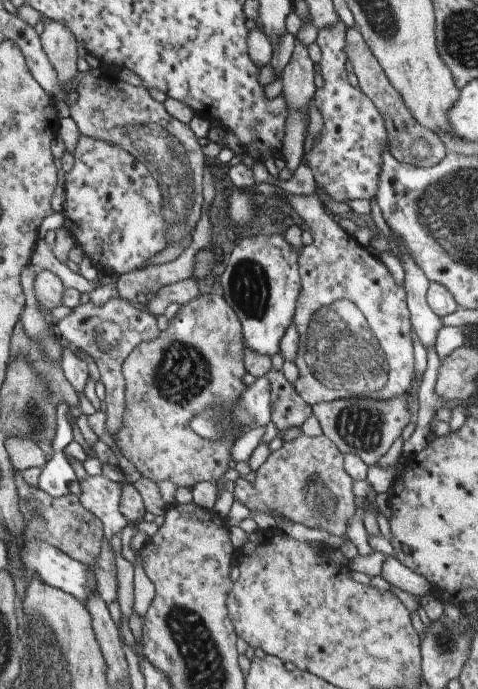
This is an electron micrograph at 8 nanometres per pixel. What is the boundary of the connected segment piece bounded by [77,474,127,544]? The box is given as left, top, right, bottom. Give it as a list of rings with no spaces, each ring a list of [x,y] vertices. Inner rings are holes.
[[[87,474],[77,481],[81,488],[79,502],[102,522],[103,540],[110,544],[112,537],[127,526],[119,510],[123,484],[111,481],[103,474]]]

